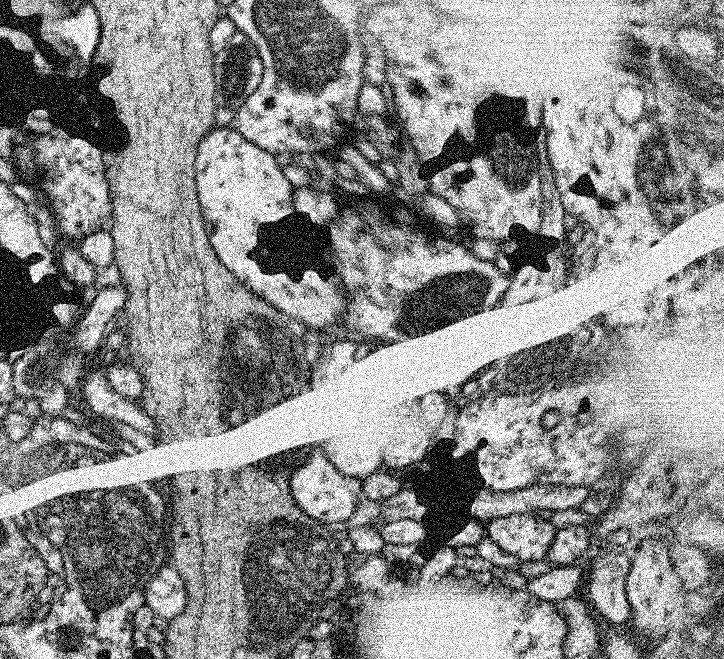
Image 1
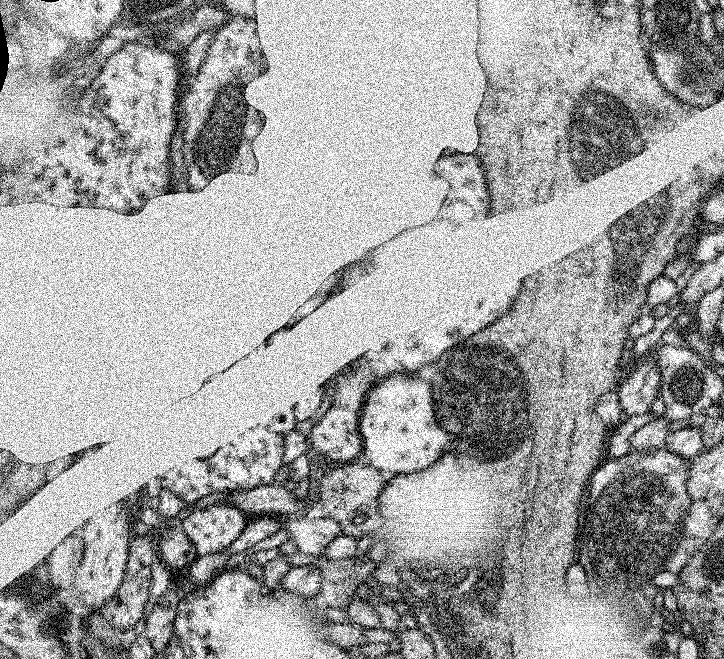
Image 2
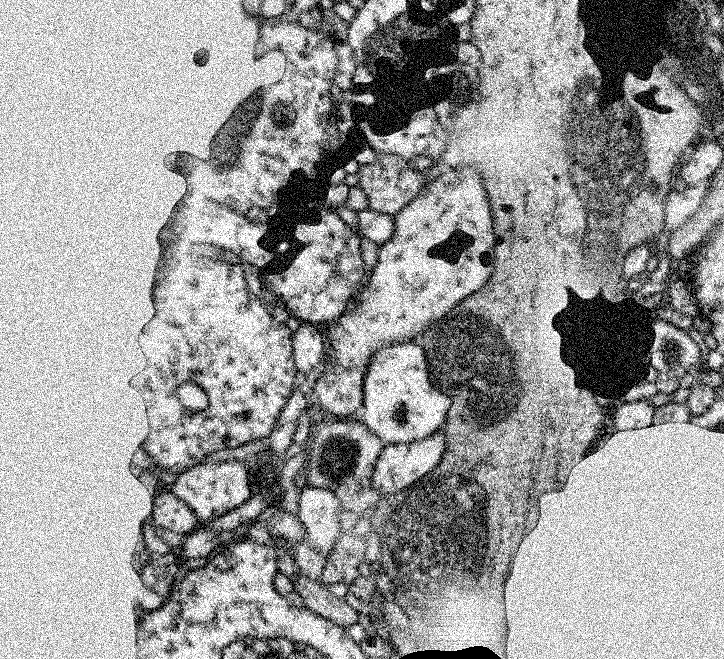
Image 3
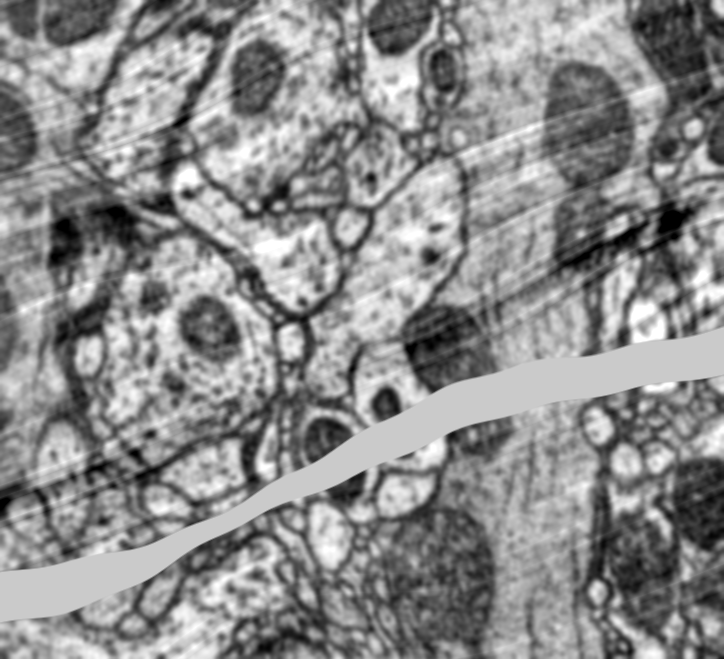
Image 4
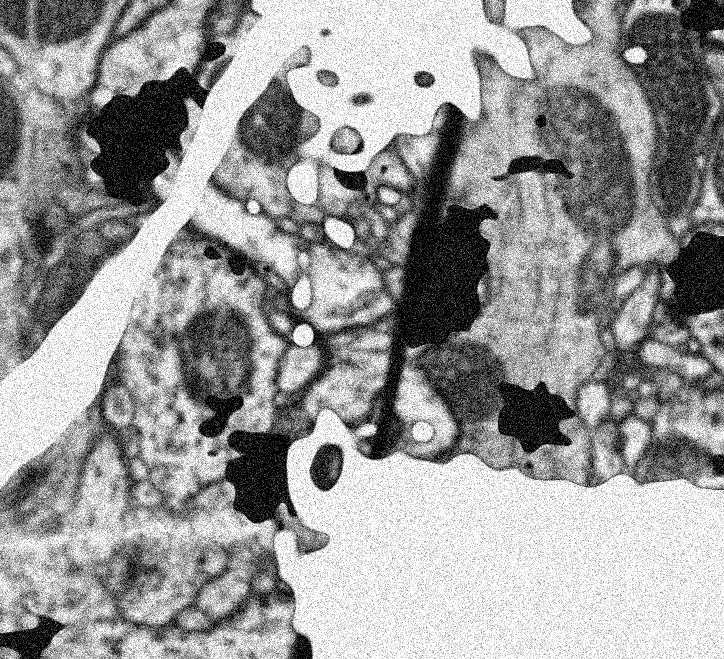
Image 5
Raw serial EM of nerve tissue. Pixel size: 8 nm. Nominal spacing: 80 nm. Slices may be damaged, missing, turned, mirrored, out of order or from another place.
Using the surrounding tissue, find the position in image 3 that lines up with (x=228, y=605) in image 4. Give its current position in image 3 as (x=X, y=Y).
(x=220, y=615)

